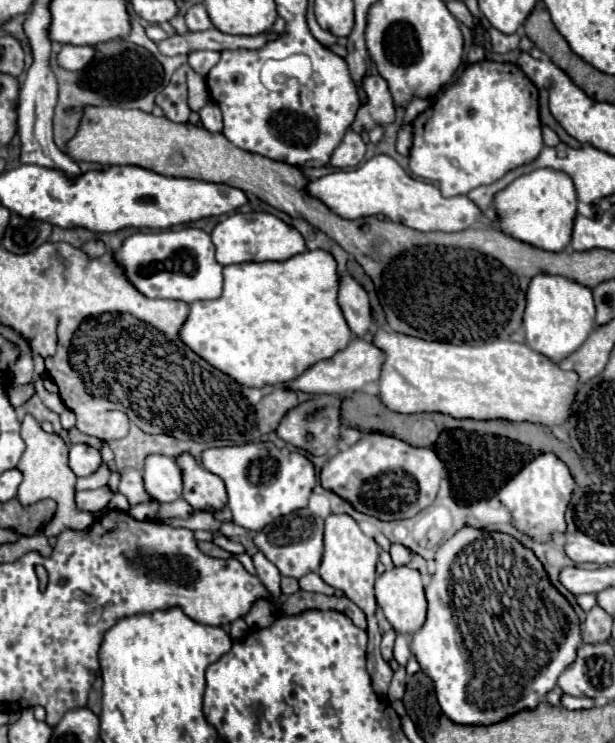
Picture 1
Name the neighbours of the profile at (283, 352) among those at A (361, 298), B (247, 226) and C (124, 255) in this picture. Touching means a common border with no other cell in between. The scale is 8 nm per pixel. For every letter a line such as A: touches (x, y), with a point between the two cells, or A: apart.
A: touches (341, 310)
B: touches (265, 260)
C: touches (216, 297)

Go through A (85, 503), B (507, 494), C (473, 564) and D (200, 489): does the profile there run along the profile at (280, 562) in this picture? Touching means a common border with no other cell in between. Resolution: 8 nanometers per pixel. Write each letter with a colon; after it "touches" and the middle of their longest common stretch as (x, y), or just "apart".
A: apart
B: apart
C: apart
D: apart

